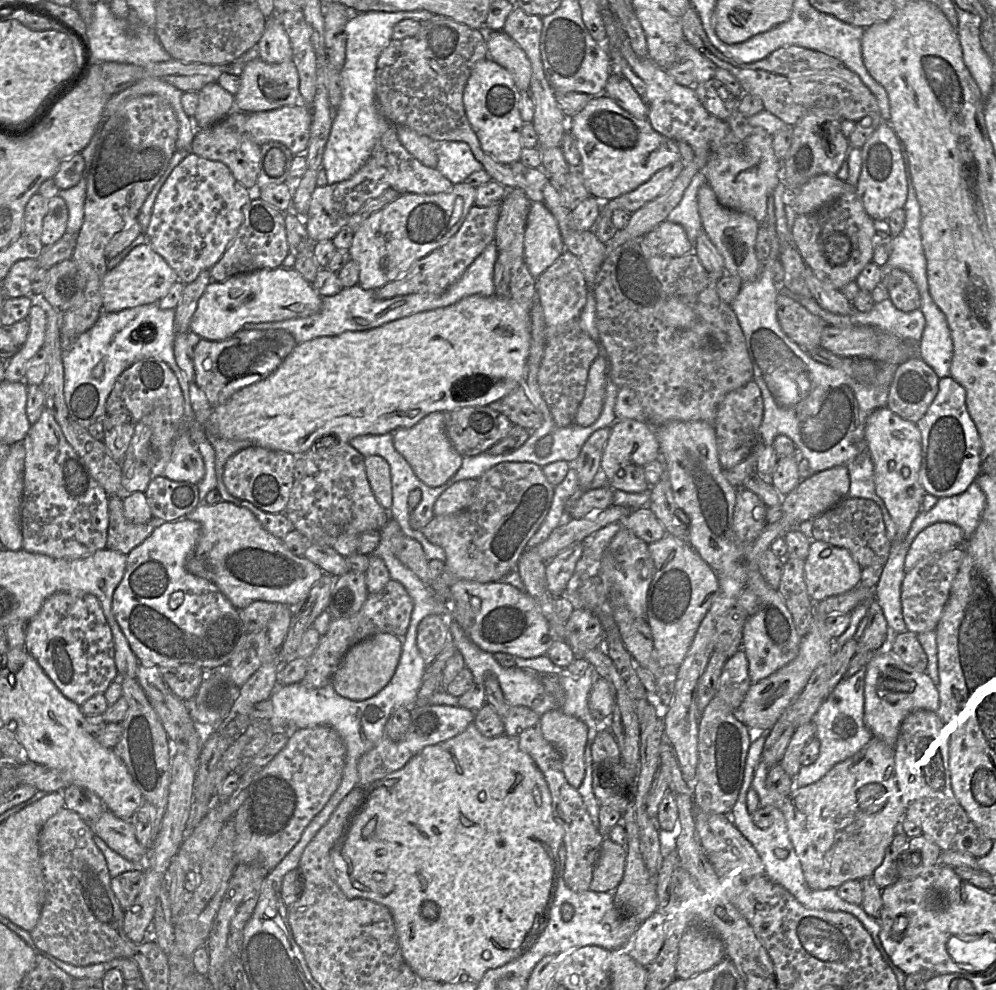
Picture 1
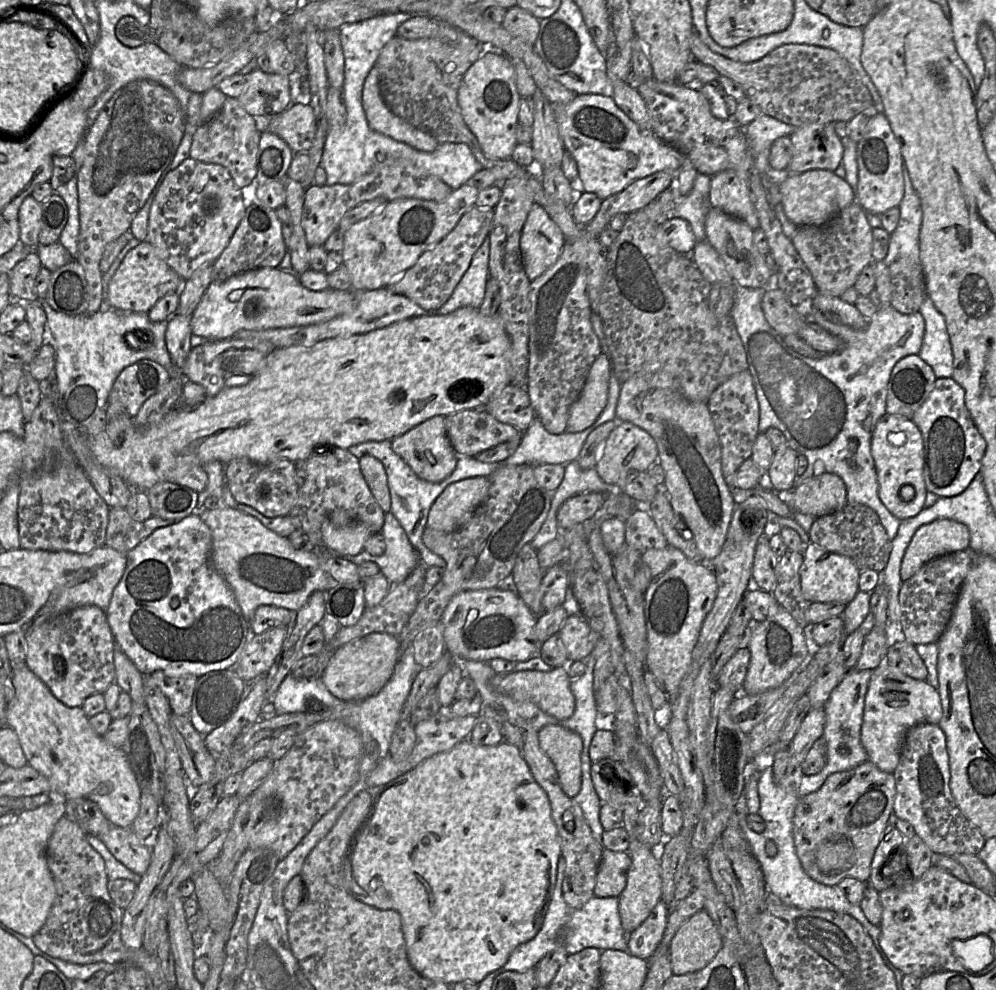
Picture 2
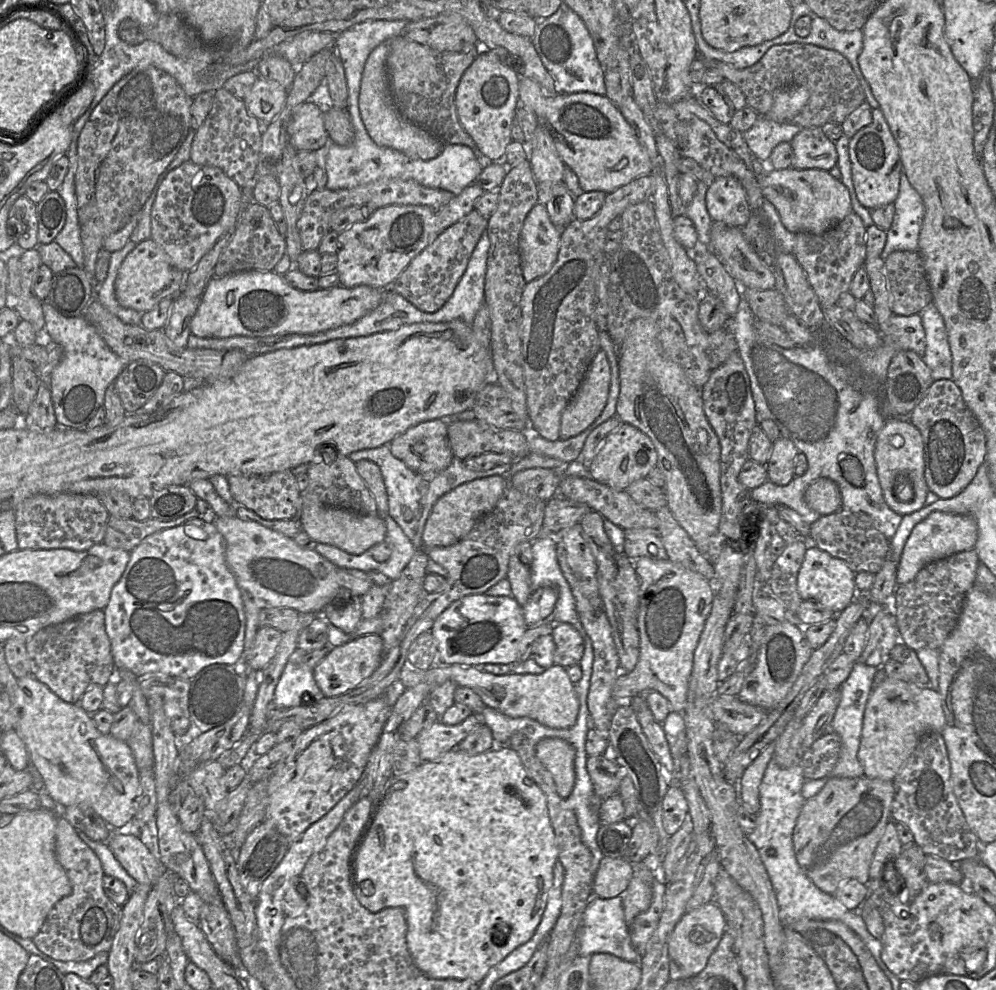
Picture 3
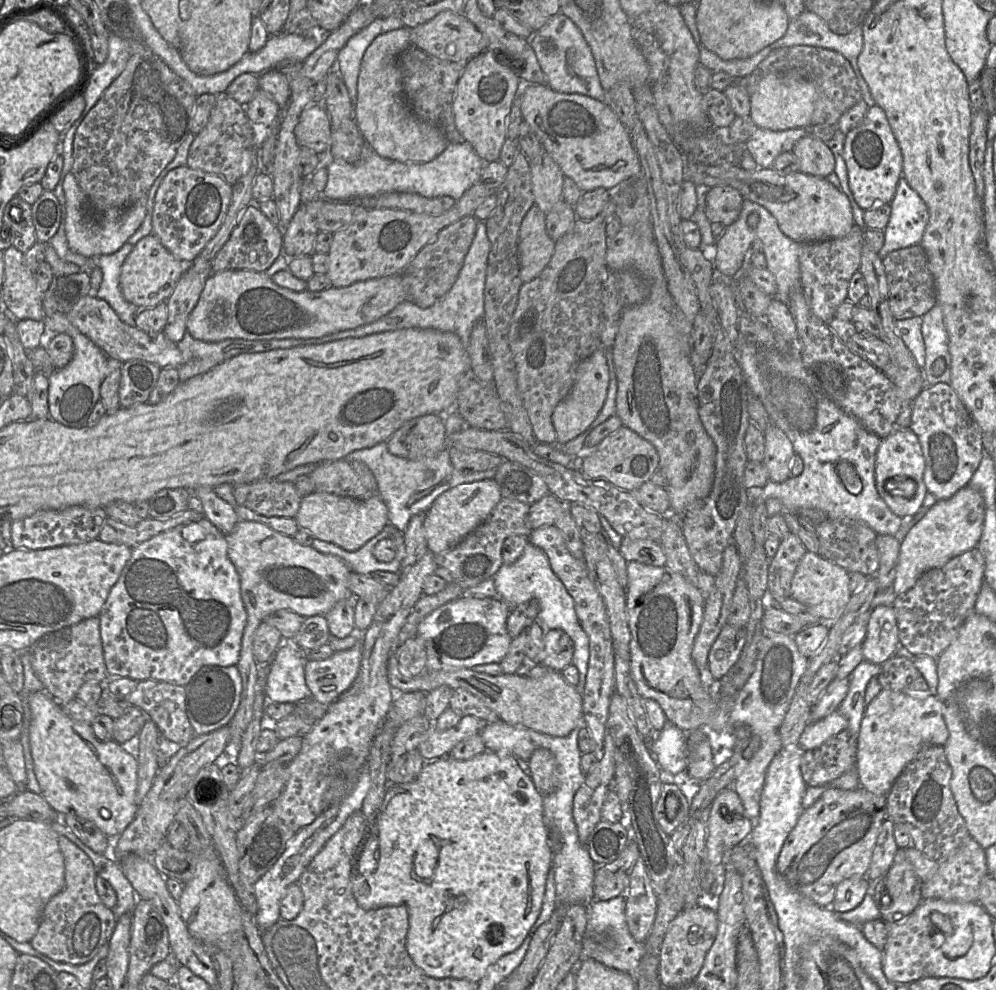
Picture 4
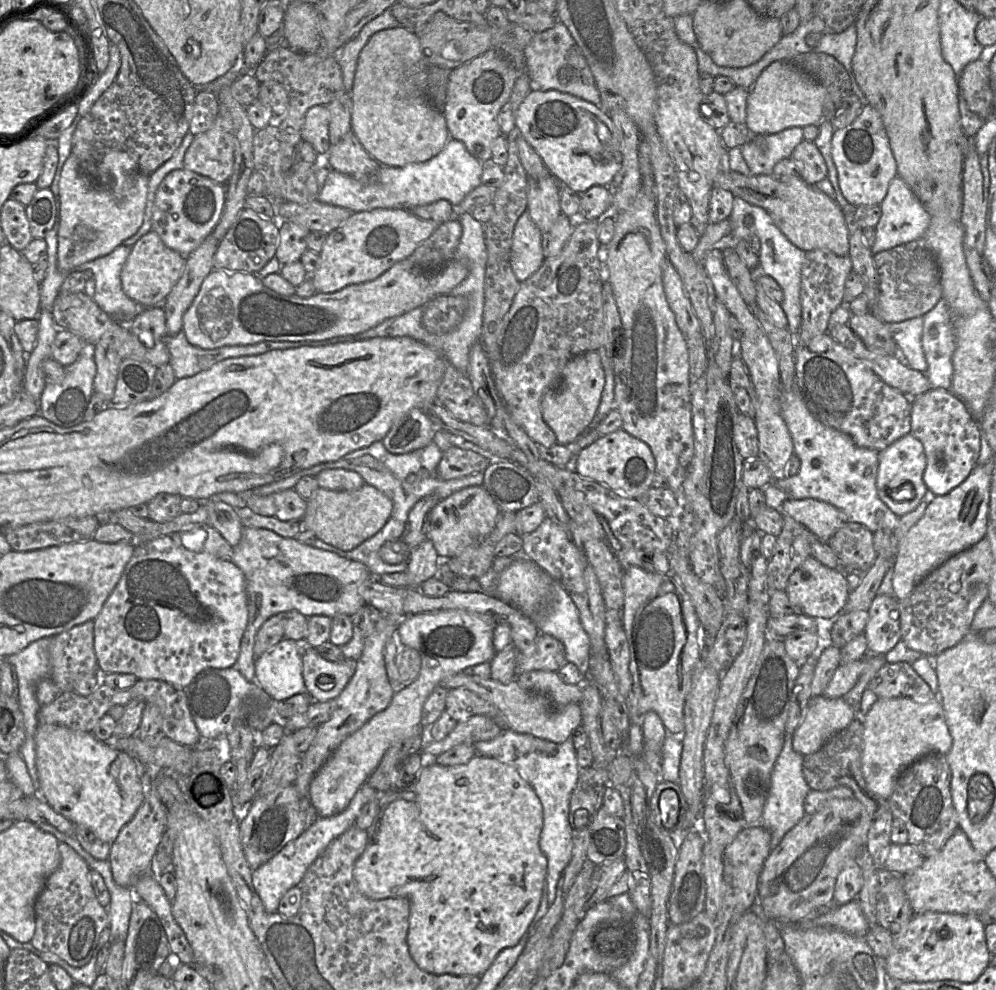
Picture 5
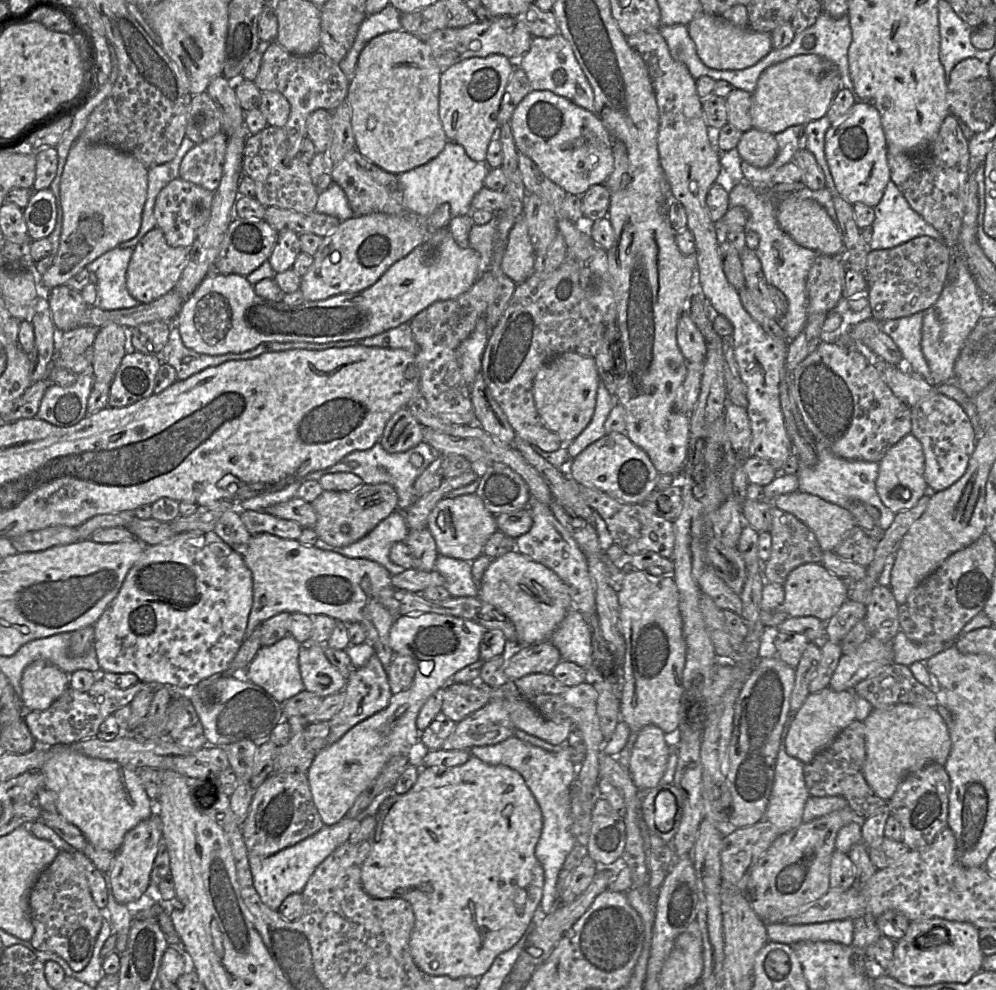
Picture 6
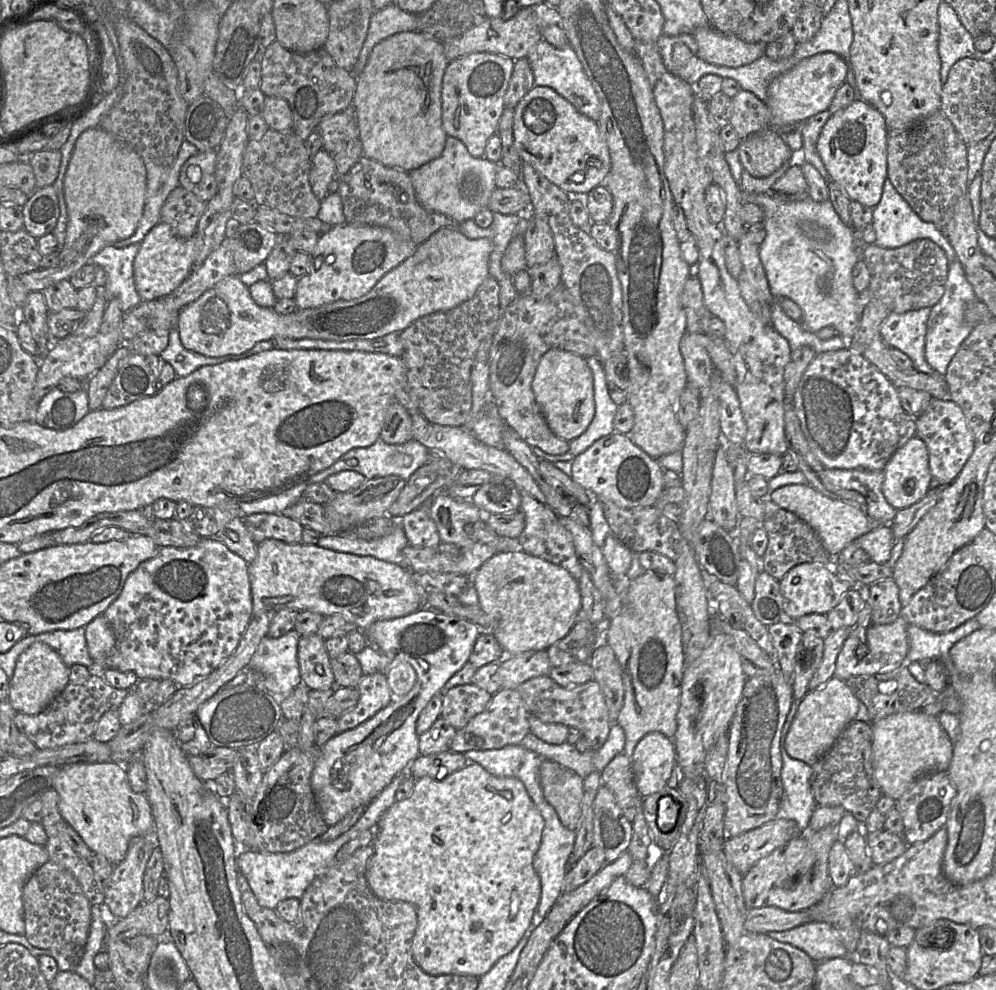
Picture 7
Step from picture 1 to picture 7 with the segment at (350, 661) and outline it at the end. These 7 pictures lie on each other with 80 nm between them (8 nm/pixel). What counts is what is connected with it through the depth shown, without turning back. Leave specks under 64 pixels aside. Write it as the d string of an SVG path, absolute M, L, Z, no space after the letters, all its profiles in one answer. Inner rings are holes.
M318 634L300 636L297 654L301 683L308 689L328 690L336 687L324 639Z

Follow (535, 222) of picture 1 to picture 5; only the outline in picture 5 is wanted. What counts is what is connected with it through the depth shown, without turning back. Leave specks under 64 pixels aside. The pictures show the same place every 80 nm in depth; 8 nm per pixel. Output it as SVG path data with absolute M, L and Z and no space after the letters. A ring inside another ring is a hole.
M526 209L515 225L510 252L510 263L517 280L520 283L527 280L544 260L542 232Z

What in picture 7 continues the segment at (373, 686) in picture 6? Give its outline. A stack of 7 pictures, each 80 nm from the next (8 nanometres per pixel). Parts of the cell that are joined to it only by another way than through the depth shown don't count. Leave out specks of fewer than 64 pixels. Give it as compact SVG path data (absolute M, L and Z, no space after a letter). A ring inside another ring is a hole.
M386 672L363 675L356 688L359 691L358 702L337 719L337 734L353 729L370 719L393 699Z

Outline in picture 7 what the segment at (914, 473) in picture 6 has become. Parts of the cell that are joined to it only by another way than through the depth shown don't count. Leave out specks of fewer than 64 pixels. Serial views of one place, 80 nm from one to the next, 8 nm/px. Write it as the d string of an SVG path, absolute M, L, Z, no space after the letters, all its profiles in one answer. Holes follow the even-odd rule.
M917 435L913 436L892 455L883 472L883 495L897 511L908 508L920 501L930 489L932 480L929 468L929 453L925 442Z

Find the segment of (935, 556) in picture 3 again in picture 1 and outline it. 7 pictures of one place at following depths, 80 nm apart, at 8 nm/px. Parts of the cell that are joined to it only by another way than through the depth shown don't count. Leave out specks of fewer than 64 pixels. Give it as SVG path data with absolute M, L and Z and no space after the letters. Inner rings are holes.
M937 522L922 530L912 542L905 557L905 572L911 570L923 558L965 543L963 530L952 523Z

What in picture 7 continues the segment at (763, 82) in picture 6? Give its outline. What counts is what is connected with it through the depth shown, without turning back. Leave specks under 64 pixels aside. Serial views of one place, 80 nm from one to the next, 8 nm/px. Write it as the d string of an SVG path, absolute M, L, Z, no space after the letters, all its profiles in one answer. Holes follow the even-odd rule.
M823 52L803 59L789 71L775 77L768 86L765 104L772 128L802 123L819 112L828 110L839 87L845 82L847 66L833 52Z

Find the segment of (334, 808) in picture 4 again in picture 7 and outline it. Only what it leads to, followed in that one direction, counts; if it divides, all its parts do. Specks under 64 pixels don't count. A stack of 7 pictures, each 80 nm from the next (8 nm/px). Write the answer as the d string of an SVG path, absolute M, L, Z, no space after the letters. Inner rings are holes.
M404 772L397 775L390 784L370 802L357 823L347 832L332 841L315 838L302 847L288 853L261 853L255 850L240 850L237 853L237 869L243 875L253 891L259 905L276 909L280 902L289 899L301 899L314 879L327 870L335 861L335 855L350 840L360 832L374 829L382 815L395 802L395 794L404 779Z

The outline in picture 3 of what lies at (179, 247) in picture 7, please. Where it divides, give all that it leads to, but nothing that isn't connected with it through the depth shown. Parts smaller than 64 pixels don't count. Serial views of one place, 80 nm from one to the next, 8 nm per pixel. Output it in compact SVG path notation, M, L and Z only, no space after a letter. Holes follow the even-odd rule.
M150 238L138 243L122 262L114 284L115 296L122 307L144 313L153 309L162 299L174 297L181 292L185 275L186 273L177 269L165 251Z

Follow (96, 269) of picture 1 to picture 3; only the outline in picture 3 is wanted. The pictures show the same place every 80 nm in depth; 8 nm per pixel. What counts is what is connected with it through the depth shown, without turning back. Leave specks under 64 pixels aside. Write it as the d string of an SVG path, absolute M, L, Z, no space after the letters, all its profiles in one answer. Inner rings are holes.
M153 66L137 68L121 78L109 90L85 123L77 145L75 195L84 253L83 270L92 286L92 299L97 297L102 285L95 278L95 266L104 240L122 229L143 209L159 176L173 161L191 131L192 103L193 98L189 97L167 72Z

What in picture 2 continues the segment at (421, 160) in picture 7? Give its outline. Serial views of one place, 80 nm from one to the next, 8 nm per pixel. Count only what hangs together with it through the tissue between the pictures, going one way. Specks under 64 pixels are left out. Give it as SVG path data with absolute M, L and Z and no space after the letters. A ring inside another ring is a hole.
M376 66L368 73L362 90L362 106L370 129L422 152L433 152L439 143L395 115L384 102Z

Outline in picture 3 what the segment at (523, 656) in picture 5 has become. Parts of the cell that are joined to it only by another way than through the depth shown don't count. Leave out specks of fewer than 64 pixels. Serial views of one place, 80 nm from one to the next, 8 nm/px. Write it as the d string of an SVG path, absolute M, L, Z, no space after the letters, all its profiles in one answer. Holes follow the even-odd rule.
M564 622L555 623L551 636L555 643L555 665L568 668L580 662L584 652L584 641L574 626Z

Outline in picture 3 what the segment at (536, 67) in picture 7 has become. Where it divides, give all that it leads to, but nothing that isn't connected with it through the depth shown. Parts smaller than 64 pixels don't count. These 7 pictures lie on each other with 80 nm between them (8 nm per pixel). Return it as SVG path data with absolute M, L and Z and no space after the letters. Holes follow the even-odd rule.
M562 2L556 13L544 20L537 20L532 38L543 65L552 75L558 93L588 92L606 95L605 73L597 58L593 39L582 19Z

